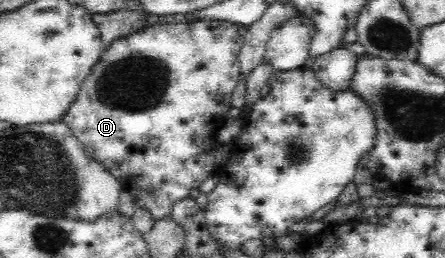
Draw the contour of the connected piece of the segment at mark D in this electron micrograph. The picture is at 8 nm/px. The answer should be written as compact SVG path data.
M182 20L178 24L158 24L158 26L145 27L138 32L128 34L128 36L122 36L122 38L111 42L110 46L102 48L96 64L92 66L90 74L81 84L76 100L62 118L62 122L68 125L74 139L79 140L87 154L102 164L110 174L113 174L120 181L122 190L130 192L134 196L136 199L135 206L150 211L154 220L166 218L175 202L188 197L194 188L199 188L204 179L215 174L217 169L214 163L215 149L213 148L216 142L215 134L225 122L224 114L231 110L230 98L232 98L232 92L234 92L241 74L238 55L246 31L247 27L225 20Z

